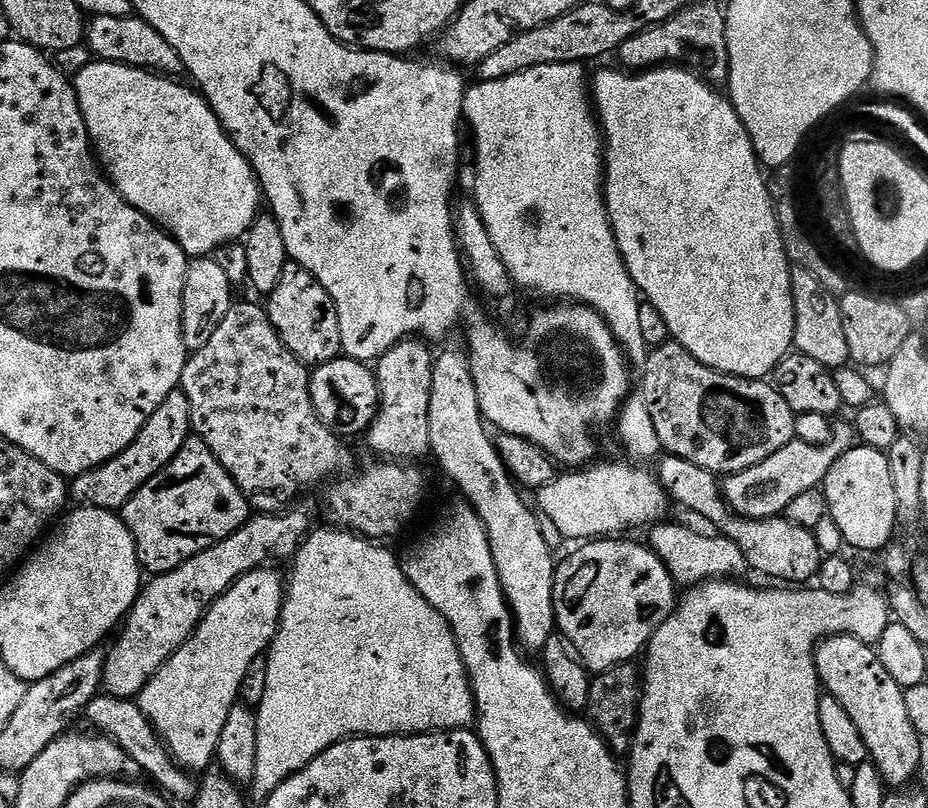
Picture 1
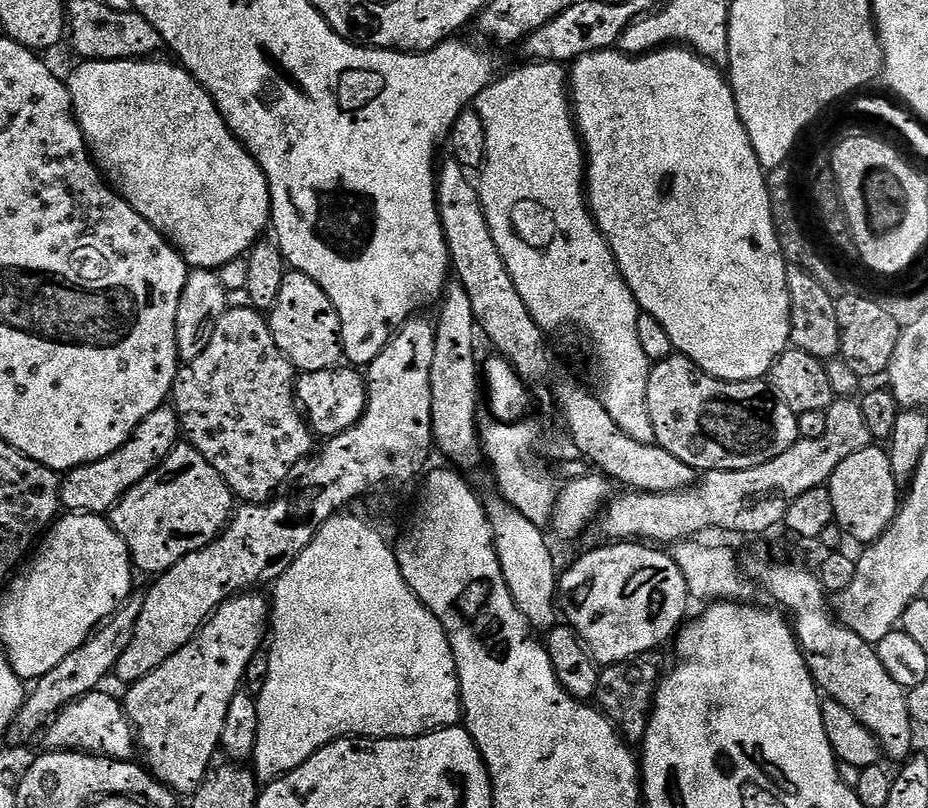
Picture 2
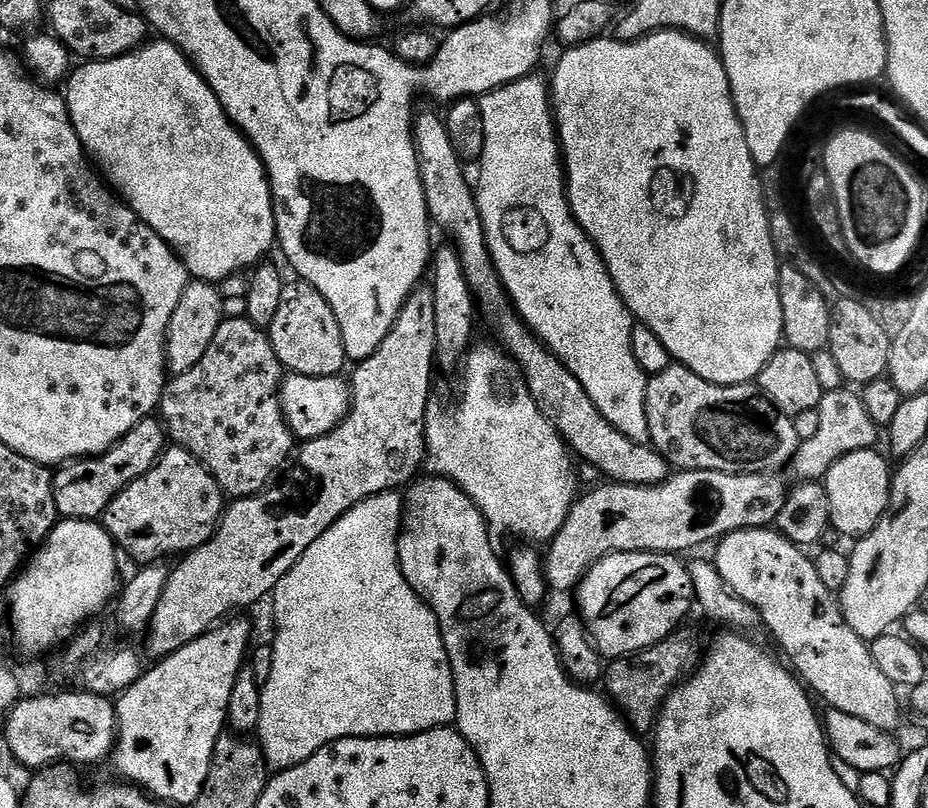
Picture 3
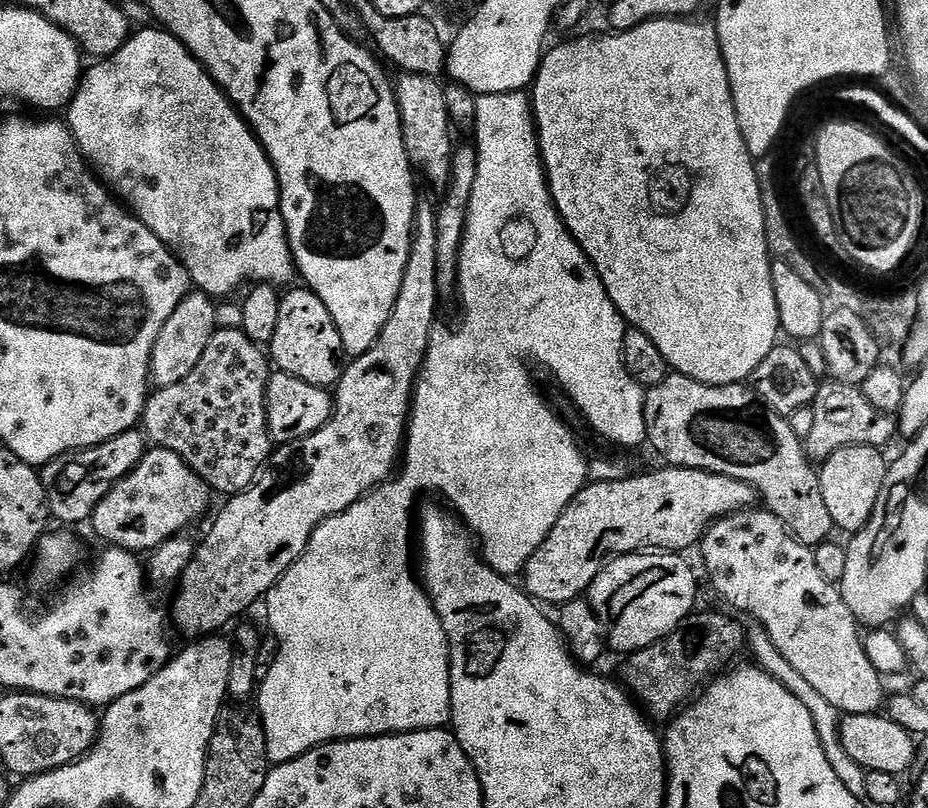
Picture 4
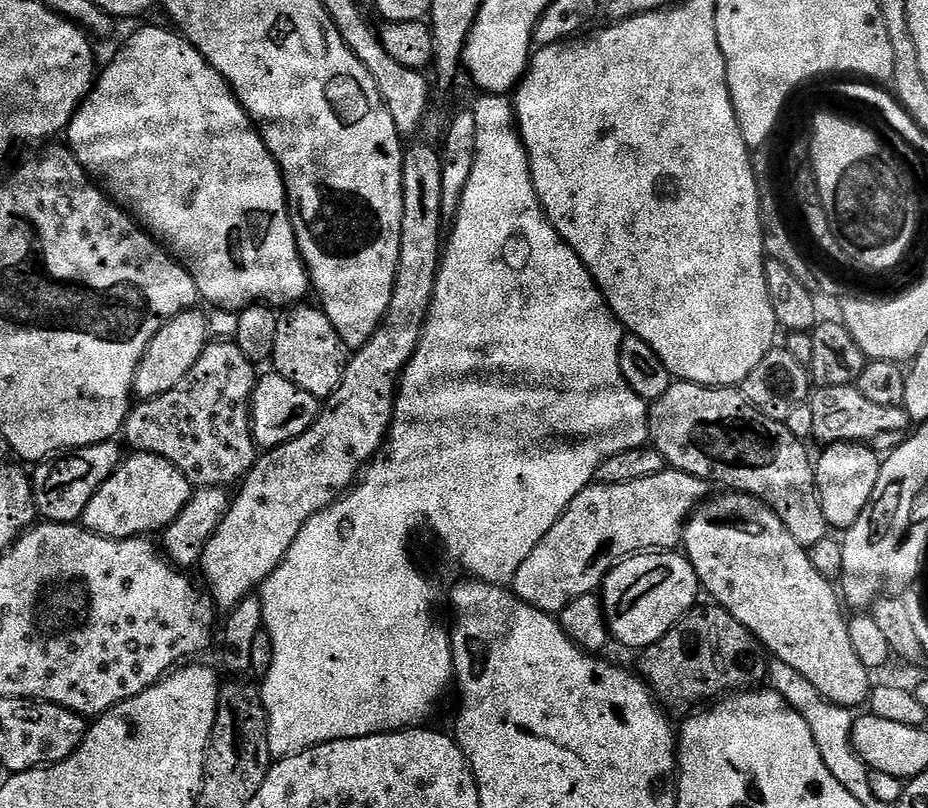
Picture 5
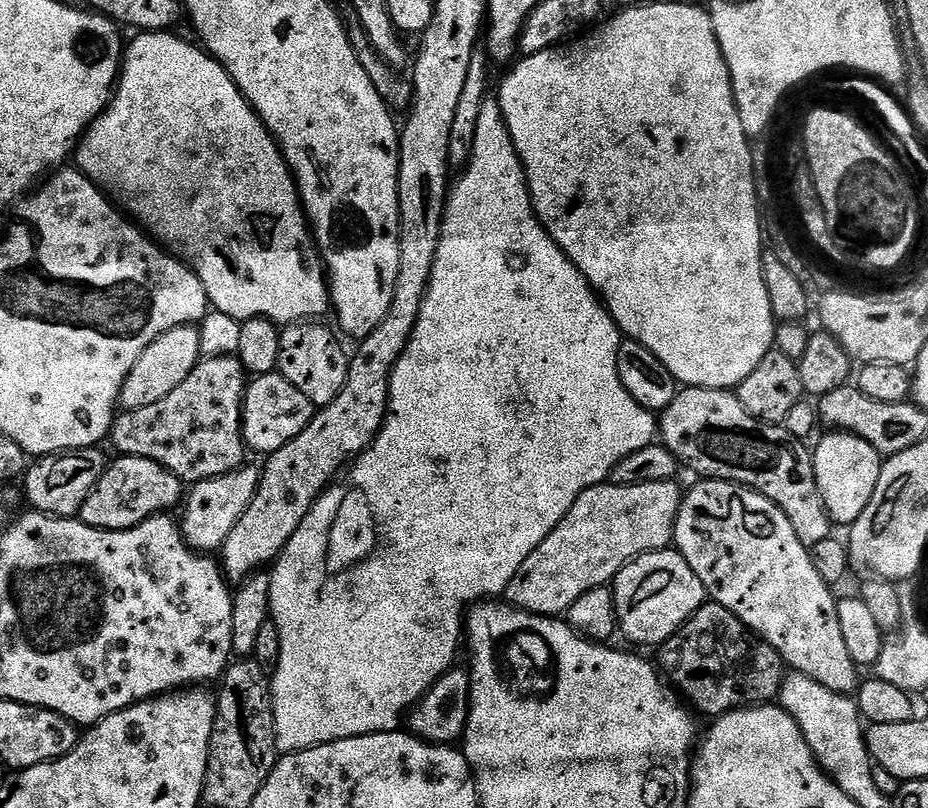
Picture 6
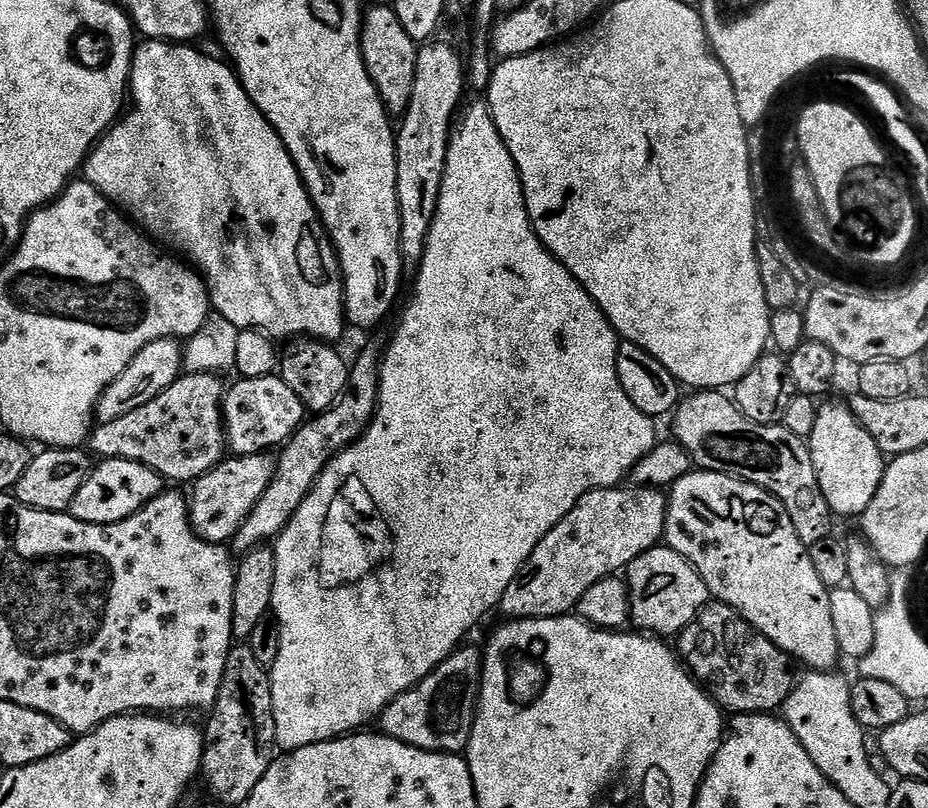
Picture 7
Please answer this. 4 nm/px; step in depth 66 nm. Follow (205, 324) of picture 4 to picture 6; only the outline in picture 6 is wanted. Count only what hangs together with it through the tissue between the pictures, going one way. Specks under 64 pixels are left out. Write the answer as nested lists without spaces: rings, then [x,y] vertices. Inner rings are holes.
[[[187,324],[174,330],[166,330],[142,354],[138,354],[138,362],[134,362],[134,370],[126,378],[120,391],[119,407],[125,412],[142,410],[142,406],[151,406],[154,402],[166,398],[186,378],[190,378],[190,370],[199,364],[202,353],[199,346],[199,327]]]

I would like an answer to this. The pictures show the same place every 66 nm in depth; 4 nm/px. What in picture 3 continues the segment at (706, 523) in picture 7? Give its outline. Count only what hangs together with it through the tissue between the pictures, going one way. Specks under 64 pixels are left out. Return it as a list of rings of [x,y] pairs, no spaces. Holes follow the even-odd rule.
[[[771,527],[743,528],[720,537],[715,545],[716,573],[734,595],[758,610],[763,627],[772,631],[773,638],[788,655],[787,663],[794,669],[795,675],[817,697],[820,695],[828,708],[842,710],[842,714],[854,714],[854,718],[862,718],[862,722],[870,722],[870,726],[878,726],[878,730],[895,733],[900,724],[900,700],[902,704],[897,685],[892,684],[882,670],[878,670],[869,641],[850,630],[846,618],[840,613],[839,599],[826,590],[822,578],[818,578],[815,559],[807,556],[803,547],[790,543],[783,531],[772,531],[776,530]]]

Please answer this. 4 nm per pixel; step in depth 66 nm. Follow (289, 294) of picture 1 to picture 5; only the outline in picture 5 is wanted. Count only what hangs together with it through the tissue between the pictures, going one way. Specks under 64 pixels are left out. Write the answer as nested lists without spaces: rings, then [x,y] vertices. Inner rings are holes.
[[[308,303],[293,304],[279,313],[278,335],[270,364],[279,376],[294,382],[298,390],[306,390],[306,394],[314,394],[317,400],[324,402],[334,394],[334,390],[338,390],[346,374],[350,352],[324,309]]]

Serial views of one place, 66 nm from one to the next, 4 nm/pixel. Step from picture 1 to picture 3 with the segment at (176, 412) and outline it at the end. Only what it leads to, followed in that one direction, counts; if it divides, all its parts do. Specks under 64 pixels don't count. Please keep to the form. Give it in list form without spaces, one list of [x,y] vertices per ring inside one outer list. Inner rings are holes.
[[[149,418],[138,422],[110,450],[100,456],[85,456],[83,460],[69,460],[55,469],[52,485],[56,511],[65,520],[96,520],[103,517],[110,502],[130,482],[142,478],[164,455],[169,443],[168,433],[159,419]]]

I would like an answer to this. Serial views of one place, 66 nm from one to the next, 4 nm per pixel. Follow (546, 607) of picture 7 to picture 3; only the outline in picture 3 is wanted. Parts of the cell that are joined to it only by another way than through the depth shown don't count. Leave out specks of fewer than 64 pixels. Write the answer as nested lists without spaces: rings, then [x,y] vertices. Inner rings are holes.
[[[706,469],[677,471],[656,485],[604,482],[584,493],[573,503],[566,522],[547,545],[548,556],[546,552],[543,557],[544,576],[553,593],[571,593],[584,579],[584,575],[611,552],[684,554],[680,552],[688,552],[707,540],[719,541],[720,537],[743,528],[766,528],[775,525],[780,511],[785,511],[786,501],[790,496],[783,478],[776,472],[715,472]]]

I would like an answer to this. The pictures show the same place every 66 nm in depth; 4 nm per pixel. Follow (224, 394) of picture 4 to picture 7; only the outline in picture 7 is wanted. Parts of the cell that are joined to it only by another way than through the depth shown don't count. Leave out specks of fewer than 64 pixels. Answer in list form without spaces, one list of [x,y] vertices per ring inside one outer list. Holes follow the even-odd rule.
[[[215,372],[182,374],[170,386],[166,386],[166,390],[162,390],[162,394],[158,394],[158,398],[153,398],[151,402],[146,402],[146,406],[138,406],[138,410],[130,410],[130,414],[122,414],[122,418],[114,418],[114,422],[97,423],[90,433],[91,455],[100,460],[142,462],[142,466],[150,466],[150,470],[154,470],[168,482],[177,480],[178,483],[187,485],[191,481],[202,478],[202,474],[206,474],[215,464],[225,459],[226,456],[226,437],[224,434],[224,394],[226,384],[223,384],[220,380],[223,379]]]

